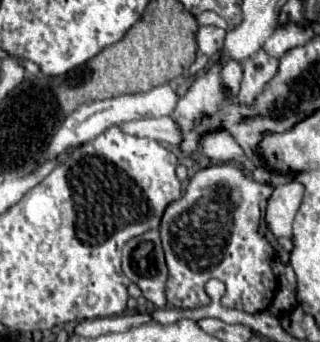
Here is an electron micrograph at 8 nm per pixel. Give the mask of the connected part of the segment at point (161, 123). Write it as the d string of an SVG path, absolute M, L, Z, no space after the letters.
M162 116L162 118L150 118L150 120L136 120L136 122L126 122L120 126L126 134L136 134L144 138L158 140L166 146L180 146L182 142L182 128L172 116Z

